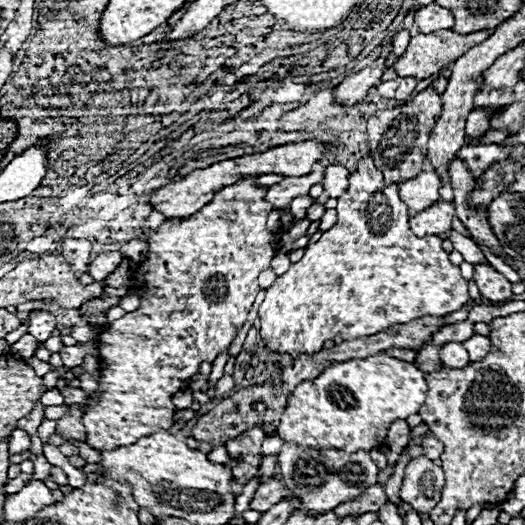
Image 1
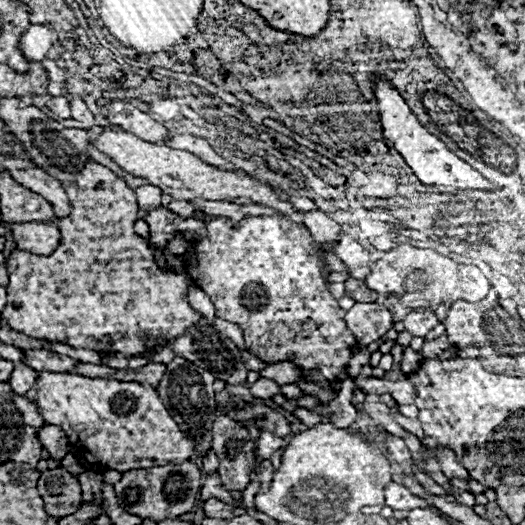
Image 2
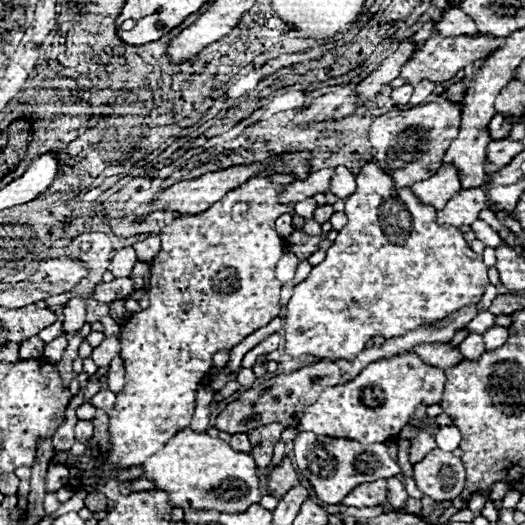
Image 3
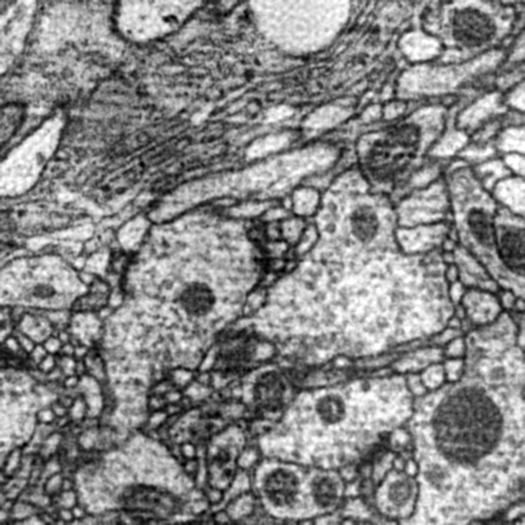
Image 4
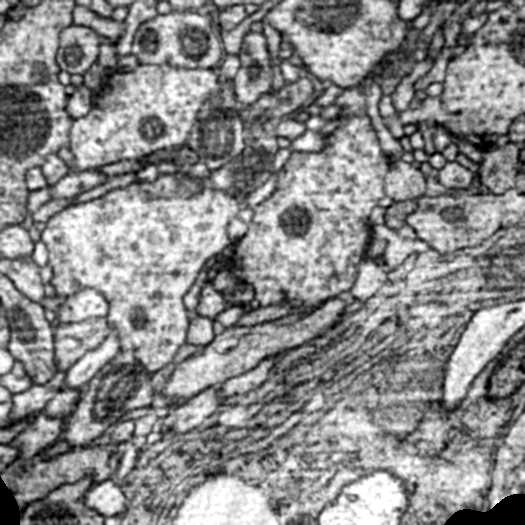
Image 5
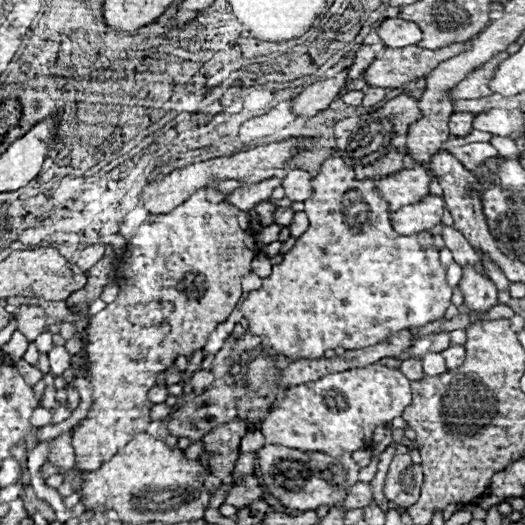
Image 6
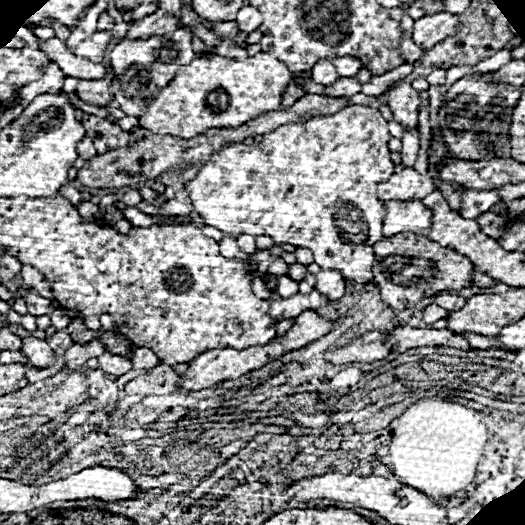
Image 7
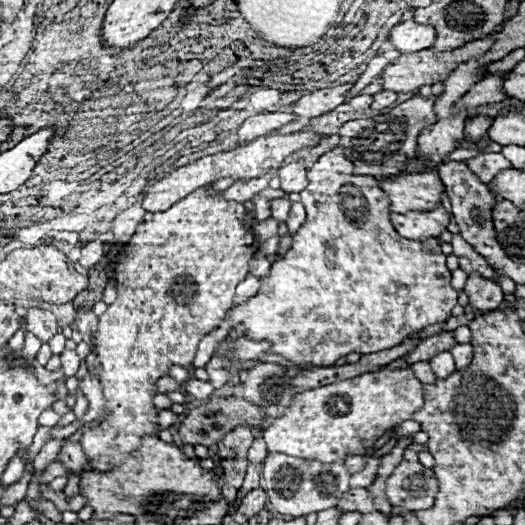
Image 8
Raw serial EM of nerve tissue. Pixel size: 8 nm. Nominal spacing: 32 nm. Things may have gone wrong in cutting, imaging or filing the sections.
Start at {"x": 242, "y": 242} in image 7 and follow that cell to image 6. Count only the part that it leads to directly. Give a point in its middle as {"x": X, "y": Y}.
{"x": 261, "y": 266}

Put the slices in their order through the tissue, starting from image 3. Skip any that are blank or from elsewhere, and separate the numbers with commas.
3, 7, 1, 6, 8, 4, 5, 2

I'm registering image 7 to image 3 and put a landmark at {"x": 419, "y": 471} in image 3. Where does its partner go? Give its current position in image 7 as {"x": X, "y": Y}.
{"x": 204, "y": 12}

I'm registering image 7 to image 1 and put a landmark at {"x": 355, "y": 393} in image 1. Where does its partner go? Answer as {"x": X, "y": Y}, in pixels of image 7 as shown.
{"x": 230, "y": 96}

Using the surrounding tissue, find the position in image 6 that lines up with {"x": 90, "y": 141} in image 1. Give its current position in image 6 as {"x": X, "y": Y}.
{"x": 86, "y": 131}

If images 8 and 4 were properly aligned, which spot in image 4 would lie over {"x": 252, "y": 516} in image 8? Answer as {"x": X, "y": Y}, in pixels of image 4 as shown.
{"x": 239, "y": 517}

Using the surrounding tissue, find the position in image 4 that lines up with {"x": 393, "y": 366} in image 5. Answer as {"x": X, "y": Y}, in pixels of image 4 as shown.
{"x": 117, "y": 145}

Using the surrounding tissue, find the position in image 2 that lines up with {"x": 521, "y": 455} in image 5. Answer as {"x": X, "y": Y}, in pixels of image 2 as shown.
{"x": 451, "y": 37}

